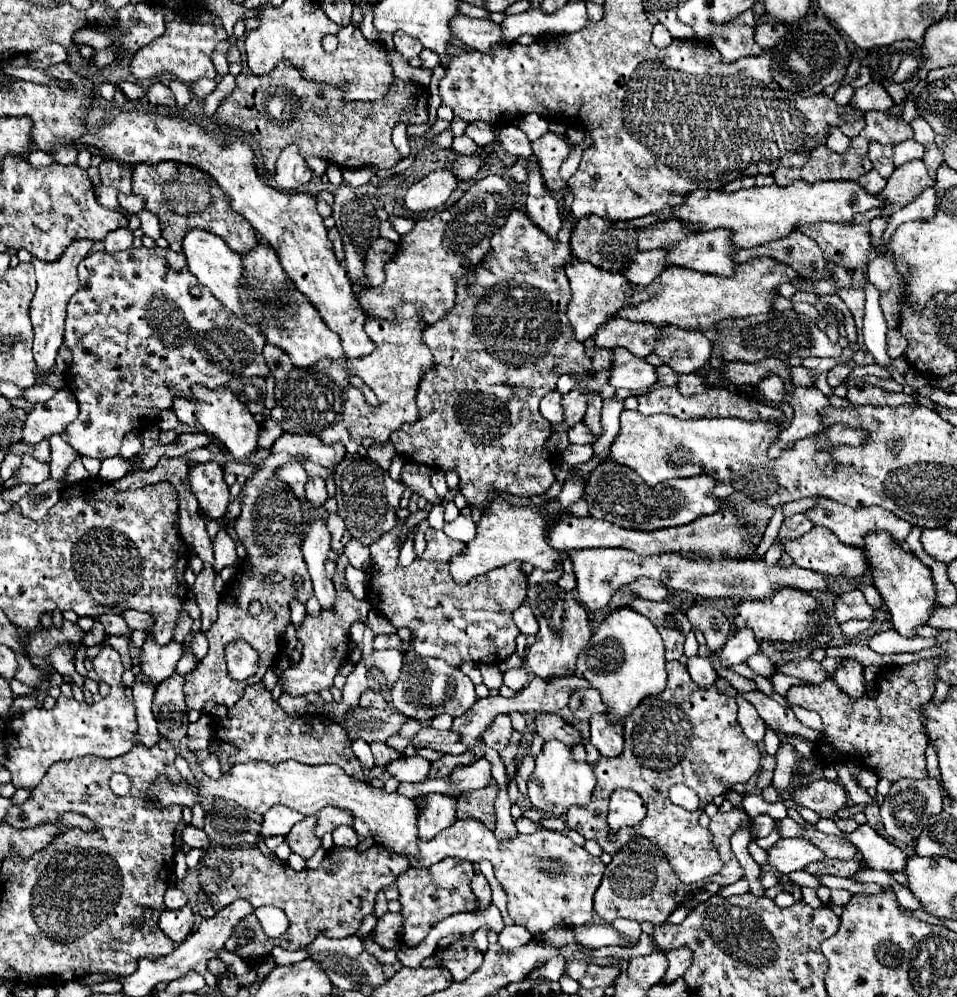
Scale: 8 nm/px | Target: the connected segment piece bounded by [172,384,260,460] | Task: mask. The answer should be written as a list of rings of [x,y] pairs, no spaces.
[[[192,384],[190,390],[192,390],[190,398],[178,396],[172,404],[172,410],[178,416],[178,420],[194,430],[212,434],[214,438],[224,442],[224,446],[234,456],[234,460],[246,460],[248,456],[252,456],[252,452],[256,452],[256,448],[258,448],[260,426],[254,420],[254,416],[248,412],[246,404],[240,402],[236,398],[236,394],[226,386],[218,386],[218,388],[210,390],[202,384]]]

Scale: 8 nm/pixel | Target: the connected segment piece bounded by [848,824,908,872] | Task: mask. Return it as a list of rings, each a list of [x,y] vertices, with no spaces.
[[[868,824],[858,826],[852,834],[848,834],[848,840],[862,852],[864,864],[872,870],[886,870],[886,872],[902,872],[904,860],[908,854],[882,838],[874,828]]]

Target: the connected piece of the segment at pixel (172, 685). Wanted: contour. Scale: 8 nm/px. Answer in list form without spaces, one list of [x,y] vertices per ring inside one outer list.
[[[174,674],[164,684],[160,684],[154,692],[154,716],[160,728],[160,734],[166,740],[182,740],[186,738],[188,728],[188,710],[184,704],[184,676]]]

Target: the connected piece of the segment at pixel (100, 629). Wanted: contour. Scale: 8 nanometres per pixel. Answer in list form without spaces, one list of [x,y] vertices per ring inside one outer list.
[[[96,620],[94,626],[92,626],[88,632],[84,632],[84,640],[82,640],[82,644],[84,644],[84,646],[98,646],[98,644],[104,642],[104,638],[106,638],[104,626],[98,624],[98,620]]]

